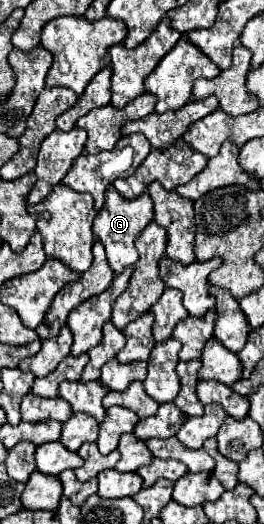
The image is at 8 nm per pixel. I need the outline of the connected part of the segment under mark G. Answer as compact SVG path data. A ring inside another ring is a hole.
M112 186L106 192L106 204L104 208L96 214L94 218L94 234L102 240L106 254L108 254L108 264L110 268L120 274L124 268L132 266L138 260L138 252L134 248L134 240L140 236L140 232L152 222L154 218L154 204L150 200L150 196L144 192L138 198L126 200L124 196L120 196Z

